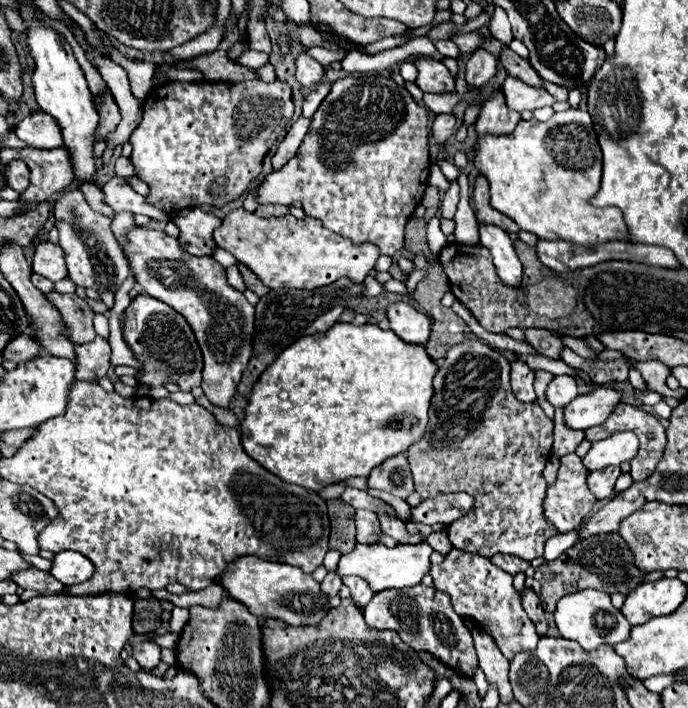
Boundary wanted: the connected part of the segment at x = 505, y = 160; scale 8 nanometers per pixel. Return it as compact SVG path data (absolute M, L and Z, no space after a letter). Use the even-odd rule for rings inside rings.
M566 109L554 113L552 119L540 123L536 119L520 121L514 133L504 137L486 135L478 139L474 146L474 165L482 175L488 175L490 181L490 201L492 207L508 215L518 223L520 229L538 235L544 241L564 239L582 247L594 247L608 241L630 241L628 225L622 219L618 207L598 209L590 205L590 199L598 193L602 181L602 151L596 139L596 131L588 111L584 109Z

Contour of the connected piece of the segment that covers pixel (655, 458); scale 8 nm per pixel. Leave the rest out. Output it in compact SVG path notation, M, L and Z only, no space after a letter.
M620 403L620 407L616 407L616 411L608 417L606 423L596 425L586 429L586 439L588 441L598 441L598 439L606 439L608 435L614 435L616 431L632 431L638 439L640 439L640 449L636 453L636 457L630 461L632 465L632 479L634 481L644 481L648 479L648 475L652 475L652 471L656 471L656 465L660 463L660 459L664 457L664 447L666 447L666 431L662 427L662 423L648 411L632 407L628 403Z

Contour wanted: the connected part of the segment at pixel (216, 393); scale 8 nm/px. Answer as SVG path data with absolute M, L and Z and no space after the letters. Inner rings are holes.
M134 225L126 231L122 251L140 291L170 305L188 321L204 355L204 395L212 405L228 407L252 357L254 307L240 291L234 291L226 283L224 267L218 261L212 257L194 257L184 253L178 247L178 241L168 237L164 231L150 231ZM182 279L190 281L182 283Z

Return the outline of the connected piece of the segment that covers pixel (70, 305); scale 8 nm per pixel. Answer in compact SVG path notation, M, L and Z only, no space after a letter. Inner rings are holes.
M50 293L46 295L62 313L62 319L68 327L68 335L74 343L88 343L96 337L94 327L92 327L92 317L94 311L90 305L80 299L76 293L74 295L60 295L60 293Z

